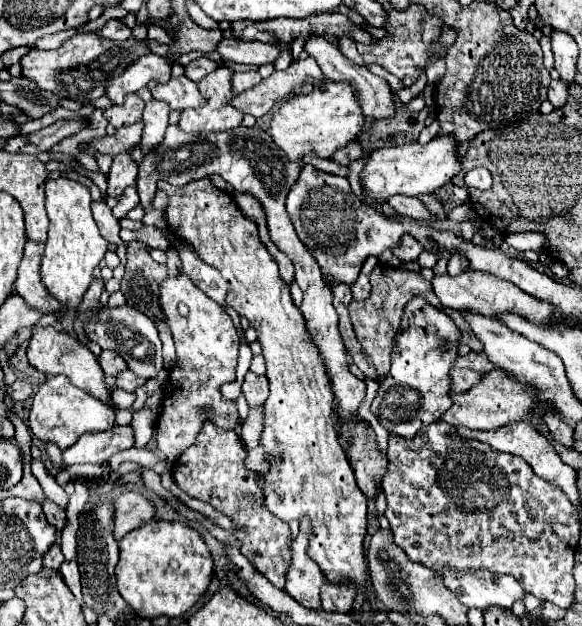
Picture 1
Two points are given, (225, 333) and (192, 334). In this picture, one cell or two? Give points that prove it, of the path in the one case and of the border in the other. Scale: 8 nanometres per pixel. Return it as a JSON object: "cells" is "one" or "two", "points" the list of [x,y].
{"cells":"one","points":[[224,343]]}

